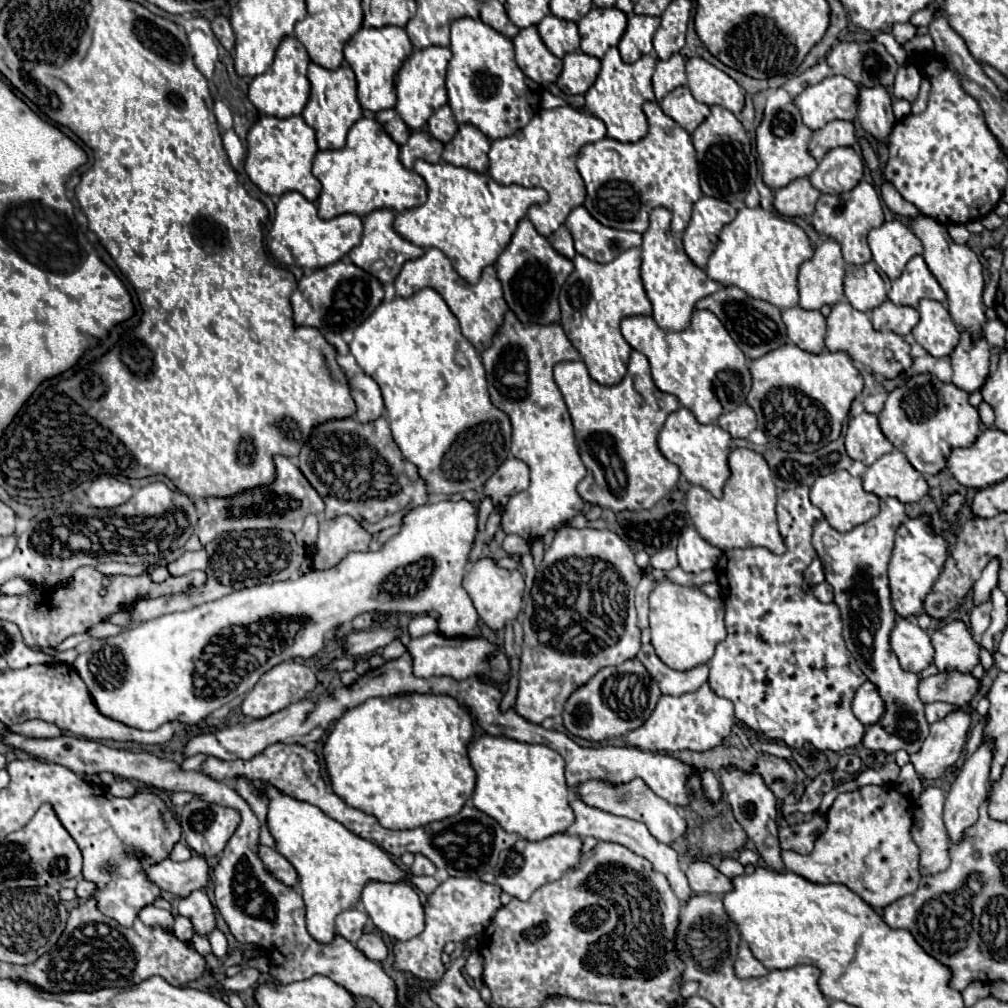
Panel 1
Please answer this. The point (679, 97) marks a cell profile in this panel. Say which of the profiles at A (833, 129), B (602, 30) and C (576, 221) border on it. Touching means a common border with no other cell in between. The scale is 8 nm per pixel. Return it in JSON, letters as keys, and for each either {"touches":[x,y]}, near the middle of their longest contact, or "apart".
{"A":"apart","B":"apart","C":"apart"}

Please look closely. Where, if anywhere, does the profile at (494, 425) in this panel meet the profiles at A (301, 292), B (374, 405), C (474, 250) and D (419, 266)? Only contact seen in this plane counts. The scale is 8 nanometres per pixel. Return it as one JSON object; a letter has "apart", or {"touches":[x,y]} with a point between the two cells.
{"A":{"touches":[366,318]},"B":{"touches":[378,388]},"C":"apart","D":{"touches":[448,308]}}

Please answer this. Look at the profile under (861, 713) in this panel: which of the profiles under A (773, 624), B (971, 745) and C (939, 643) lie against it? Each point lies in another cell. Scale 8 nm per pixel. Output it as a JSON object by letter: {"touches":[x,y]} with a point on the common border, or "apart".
{"A":{"touches":[852,709]},"B":"apart","C":"apart"}

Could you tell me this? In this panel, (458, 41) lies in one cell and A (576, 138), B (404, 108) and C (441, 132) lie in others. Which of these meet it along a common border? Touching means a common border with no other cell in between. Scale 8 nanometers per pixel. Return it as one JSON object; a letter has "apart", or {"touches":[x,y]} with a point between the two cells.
{"A":{"touches":[517,130]},"B":{"touches":[445,75]},"C":{"touches":[453,114]}}

